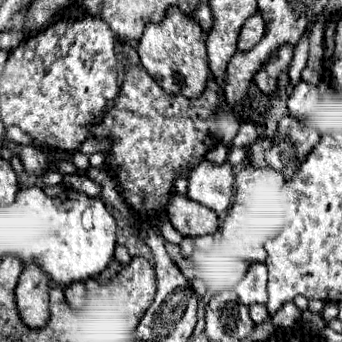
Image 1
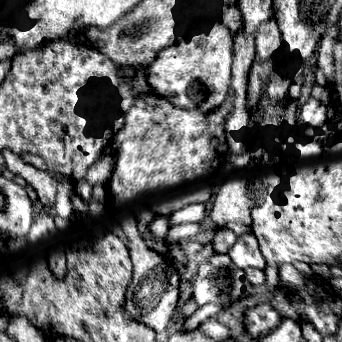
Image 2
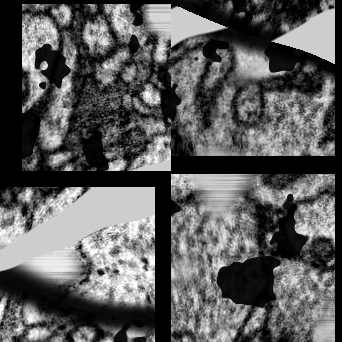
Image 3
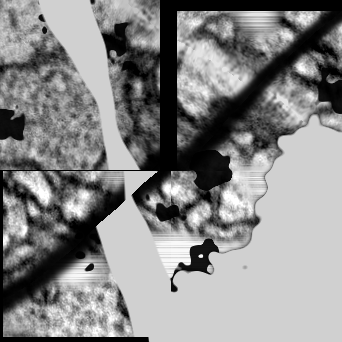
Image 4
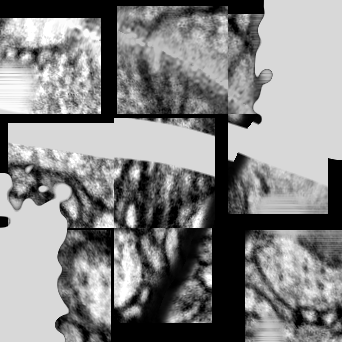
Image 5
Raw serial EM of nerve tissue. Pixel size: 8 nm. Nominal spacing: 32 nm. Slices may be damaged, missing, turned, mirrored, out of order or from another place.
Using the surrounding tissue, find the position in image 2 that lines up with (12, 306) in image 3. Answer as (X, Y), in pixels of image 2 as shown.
(183, 289)

